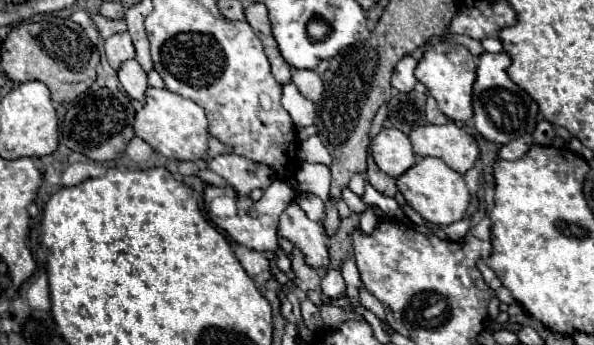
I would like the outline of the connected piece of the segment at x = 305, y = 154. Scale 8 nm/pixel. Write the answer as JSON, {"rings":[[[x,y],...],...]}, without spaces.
{"rings":[[[317,135],[303,141],[297,149],[297,155],[299,155],[301,161],[307,161],[307,163],[321,163],[321,165],[327,165],[327,167],[331,167],[331,163],[333,163],[327,147],[321,143],[321,139]]]}

